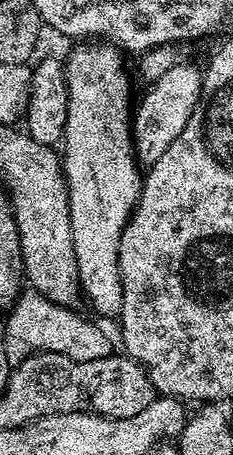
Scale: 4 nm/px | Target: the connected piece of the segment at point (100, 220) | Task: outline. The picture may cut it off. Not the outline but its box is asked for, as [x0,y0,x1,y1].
[62,44,142,315]

